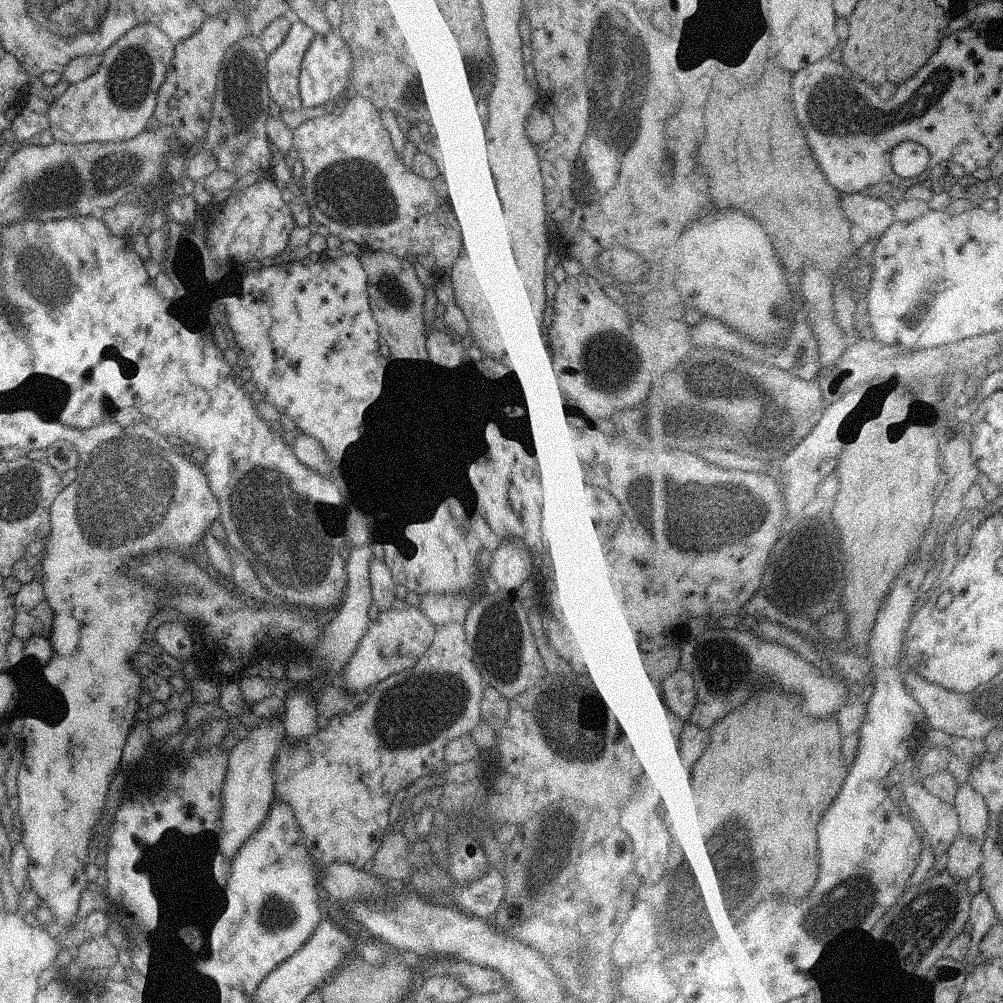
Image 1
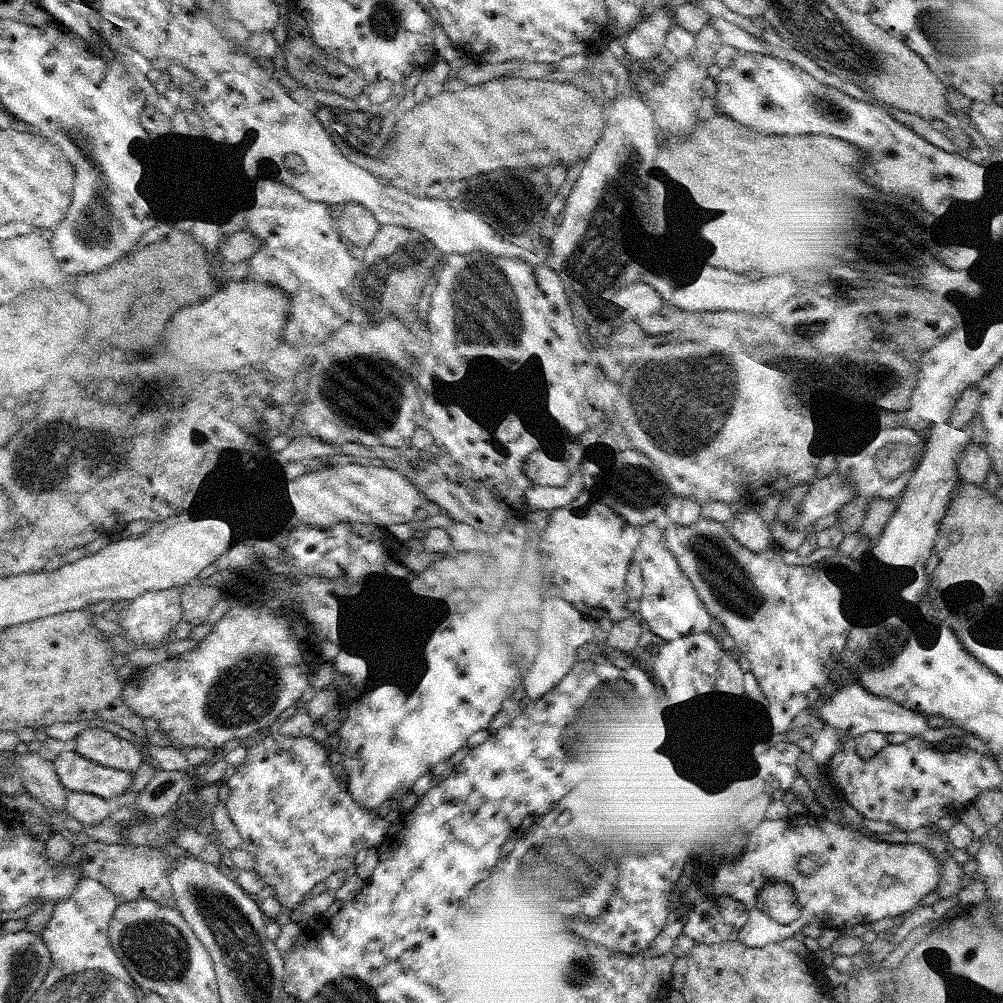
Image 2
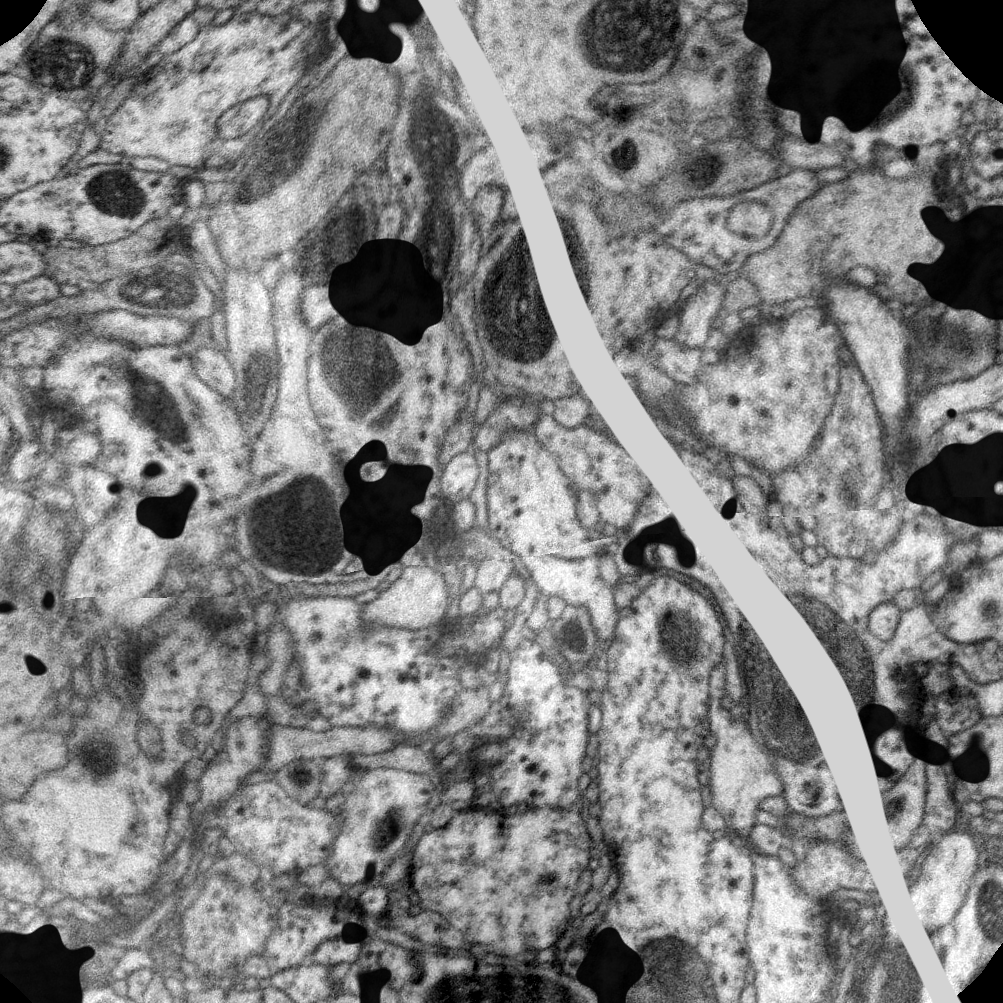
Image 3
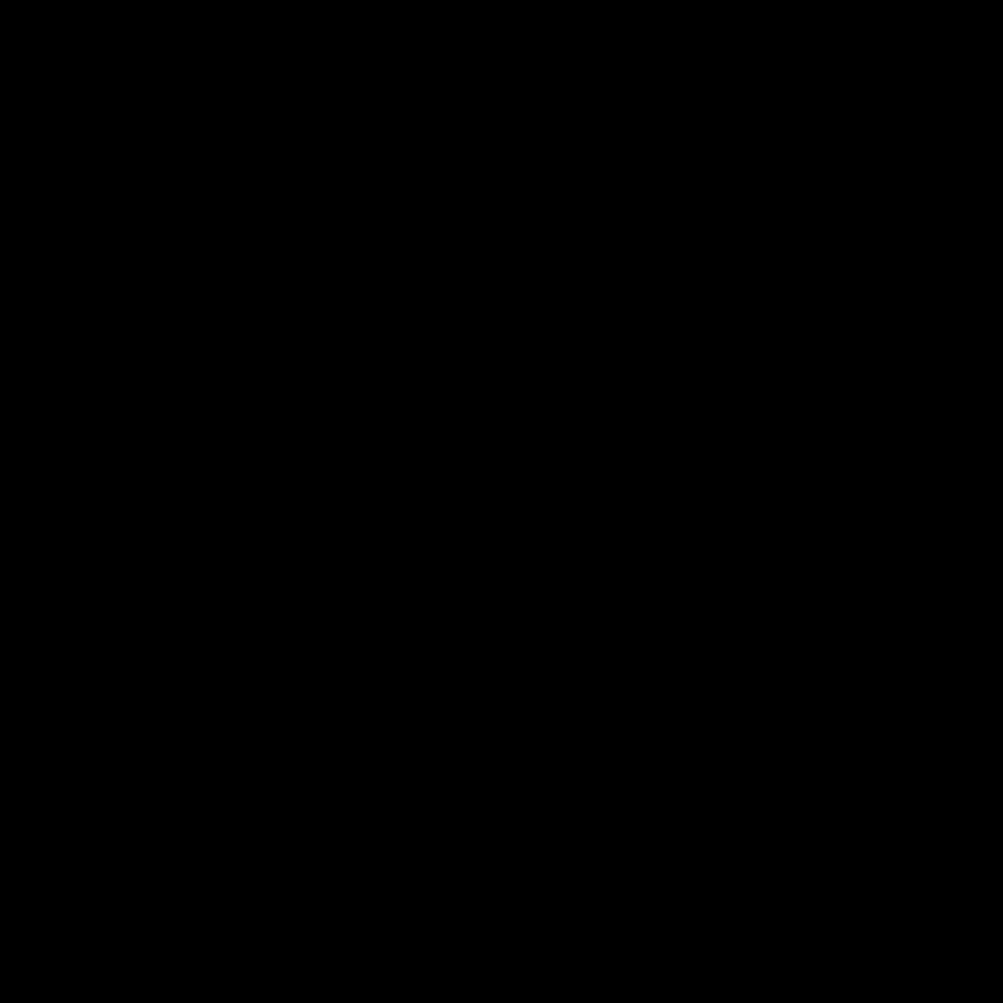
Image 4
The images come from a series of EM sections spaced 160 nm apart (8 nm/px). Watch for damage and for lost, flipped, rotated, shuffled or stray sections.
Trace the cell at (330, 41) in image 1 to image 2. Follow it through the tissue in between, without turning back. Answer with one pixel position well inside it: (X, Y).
(96, 744)

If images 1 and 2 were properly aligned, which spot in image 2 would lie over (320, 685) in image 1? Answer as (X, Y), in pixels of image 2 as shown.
(722, 668)

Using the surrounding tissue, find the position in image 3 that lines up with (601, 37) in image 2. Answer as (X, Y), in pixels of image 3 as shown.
(325, 33)

